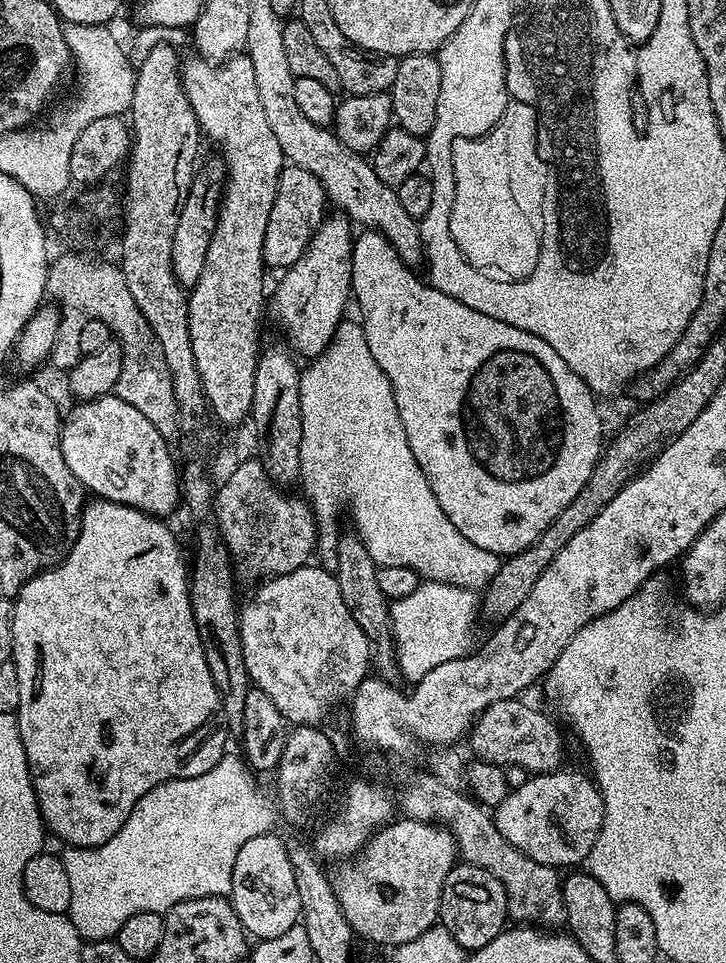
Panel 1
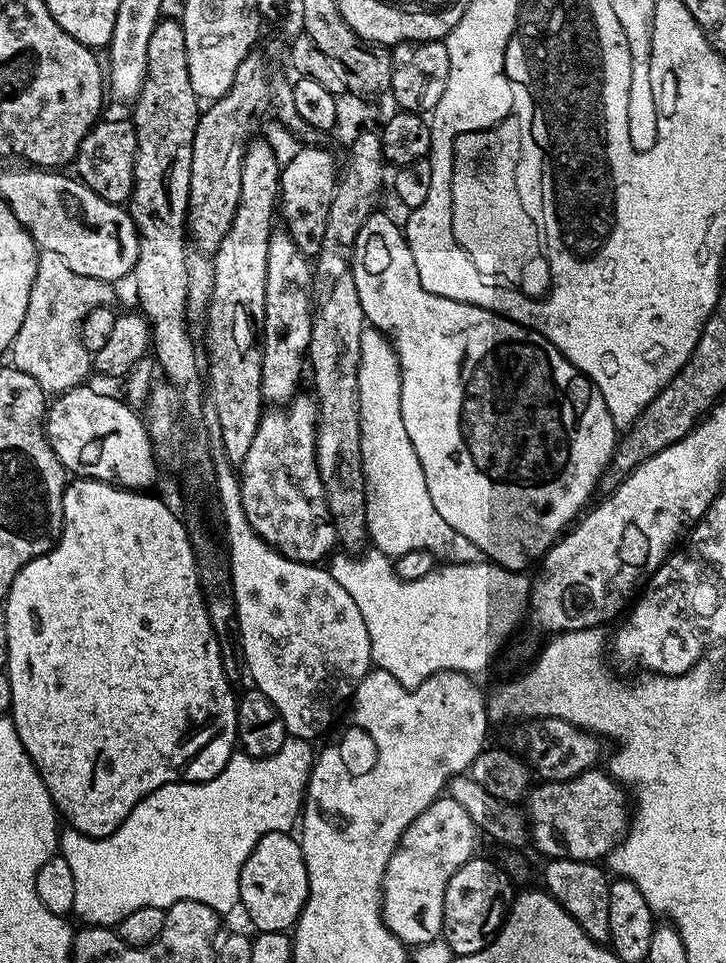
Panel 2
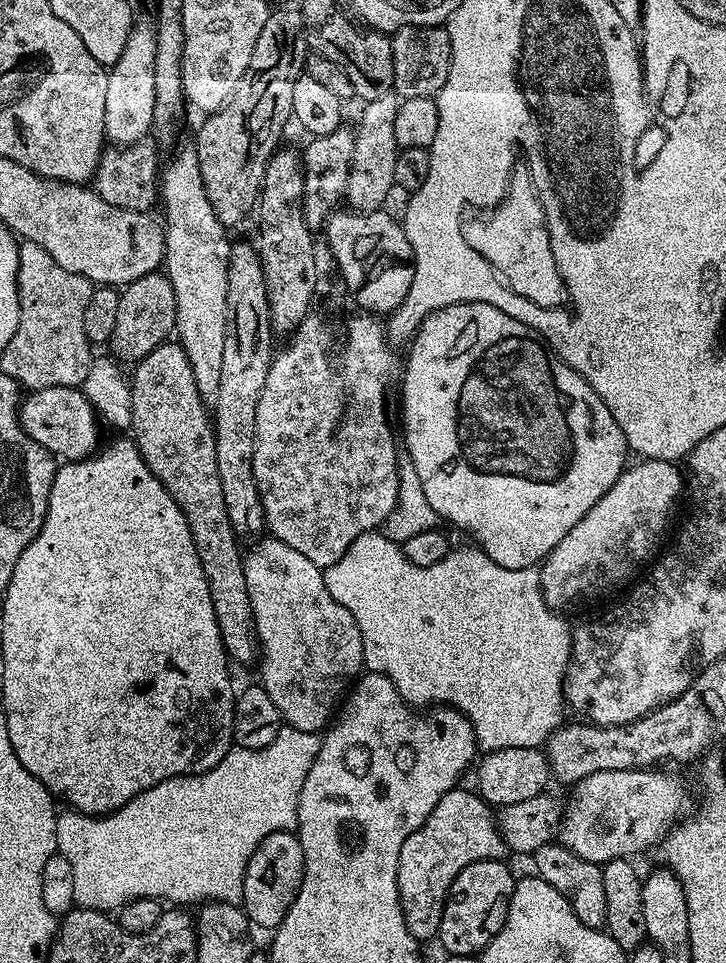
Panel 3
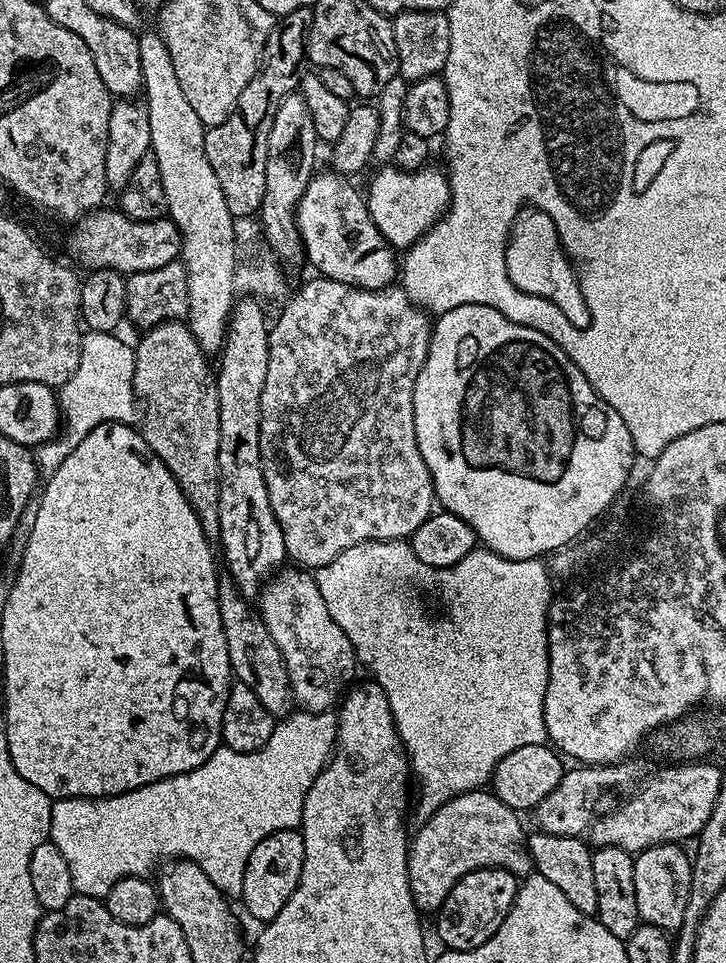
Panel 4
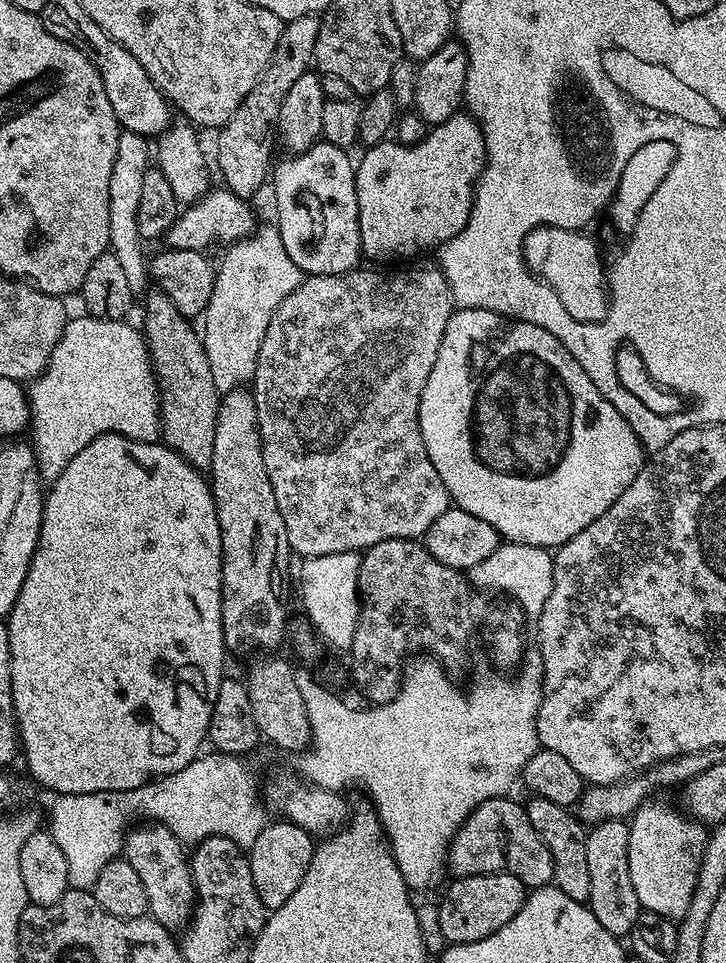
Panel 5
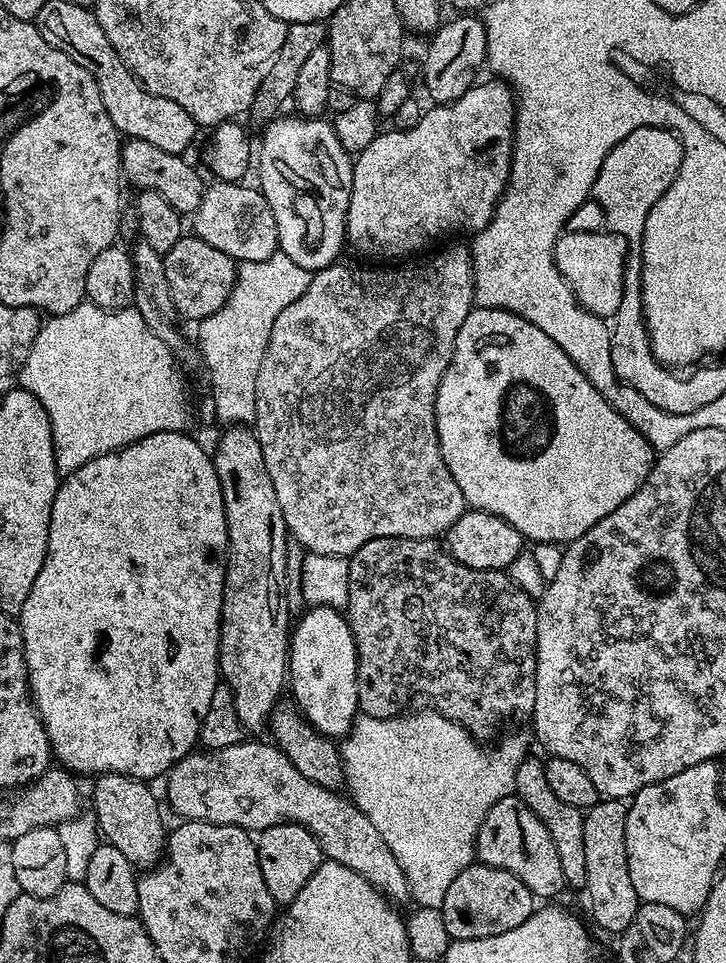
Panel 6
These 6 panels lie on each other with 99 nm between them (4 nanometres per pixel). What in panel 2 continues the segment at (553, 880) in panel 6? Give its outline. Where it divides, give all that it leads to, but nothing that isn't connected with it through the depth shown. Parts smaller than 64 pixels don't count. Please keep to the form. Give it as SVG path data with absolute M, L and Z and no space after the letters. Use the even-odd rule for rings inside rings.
M447 794L422 810L402 834L382 878L380 913L389 930L405 946L441 939L446 886L450 886L450 878L458 874L460 867L477 855L476 836L478 829L470 814Z

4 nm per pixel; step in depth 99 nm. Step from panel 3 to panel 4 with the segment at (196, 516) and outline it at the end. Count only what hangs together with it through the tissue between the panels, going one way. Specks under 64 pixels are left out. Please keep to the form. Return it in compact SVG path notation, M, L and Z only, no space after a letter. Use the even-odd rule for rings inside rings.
M167 320L147 329L140 341L135 341L134 382L132 388L136 399L142 405L142 415L138 420L138 431L144 437L146 446L162 458L166 470L174 474L186 502L198 514L206 538L216 542L220 539L218 524L218 502L220 501L220 467L218 466L218 442L220 441L220 407L218 406L218 386L214 368L208 365L209 357L200 348L187 323ZM227 574L220 576L218 610L222 614L222 630L226 634L226 650L230 654L233 677L250 686L250 690L258 694L258 702L262 702L272 716L283 717L294 704L286 663L253 601L236 589L236 583Z

